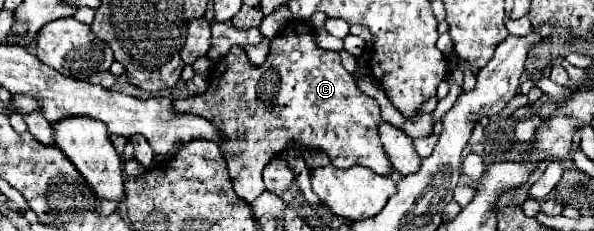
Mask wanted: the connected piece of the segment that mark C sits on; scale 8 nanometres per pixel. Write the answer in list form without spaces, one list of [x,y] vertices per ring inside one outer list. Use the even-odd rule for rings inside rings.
[[[290,21],[288,27],[272,39],[272,55],[266,57],[264,65],[252,65],[248,61],[248,55],[242,47],[234,45],[228,55],[216,63],[210,71],[210,85],[204,95],[186,97],[186,99],[174,99],[174,105],[182,113],[194,113],[200,115],[222,131],[226,143],[224,151],[228,153],[228,171],[232,175],[232,185],[240,199],[246,203],[252,203],[258,195],[266,189],[262,172],[266,163],[282,151],[288,149],[290,143],[300,143],[310,149],[320,149],[330,157],[330,163],[338,169],[346,169],[352,165],[364,165],[376,171],[378,175],[388,175],[394,171],[394,165],[390,163],[390,157],[384,151],[384,145],[380,141],[378,123],[380,123],[380,109],[372,97],[364,95],[360,87],[354,83],[354,77],[342,67],[340,55],[334,51],[320,49],[310,35],[312,29],[306,27],[302,21]]]

